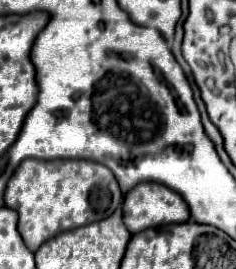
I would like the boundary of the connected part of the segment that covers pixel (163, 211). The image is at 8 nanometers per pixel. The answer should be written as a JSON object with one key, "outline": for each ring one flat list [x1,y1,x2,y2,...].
{"outline":[[139,183,127,191,121,203,123,223,131,233,149,227,183,223,189,219,189,207,179,193,161,187,161,183]]}

